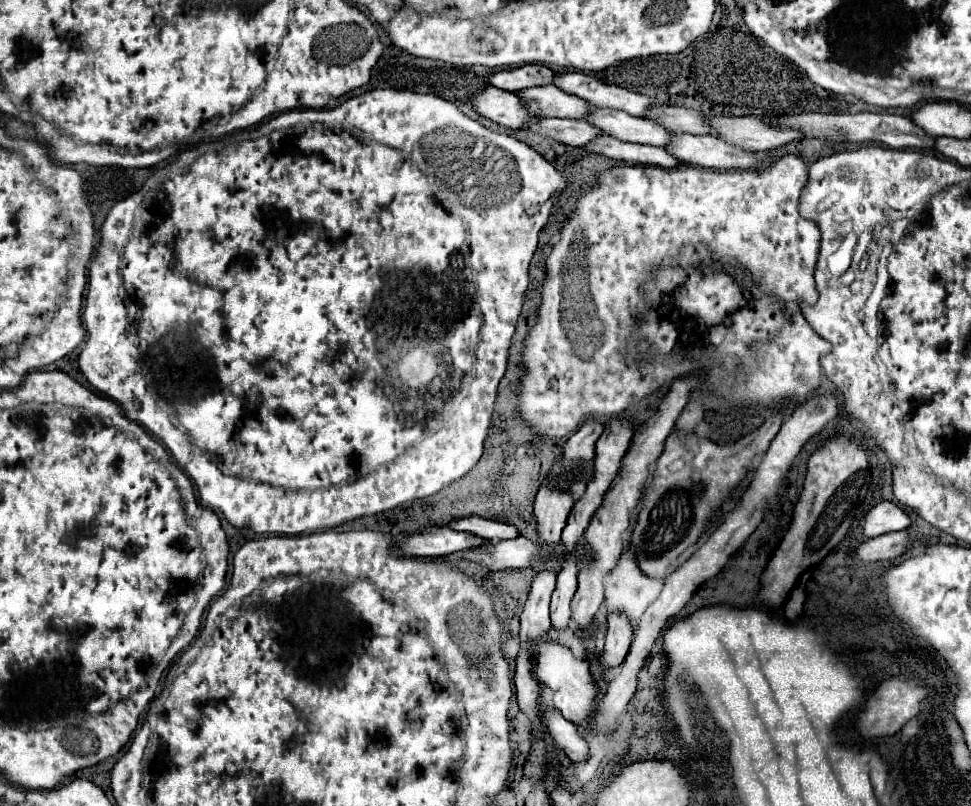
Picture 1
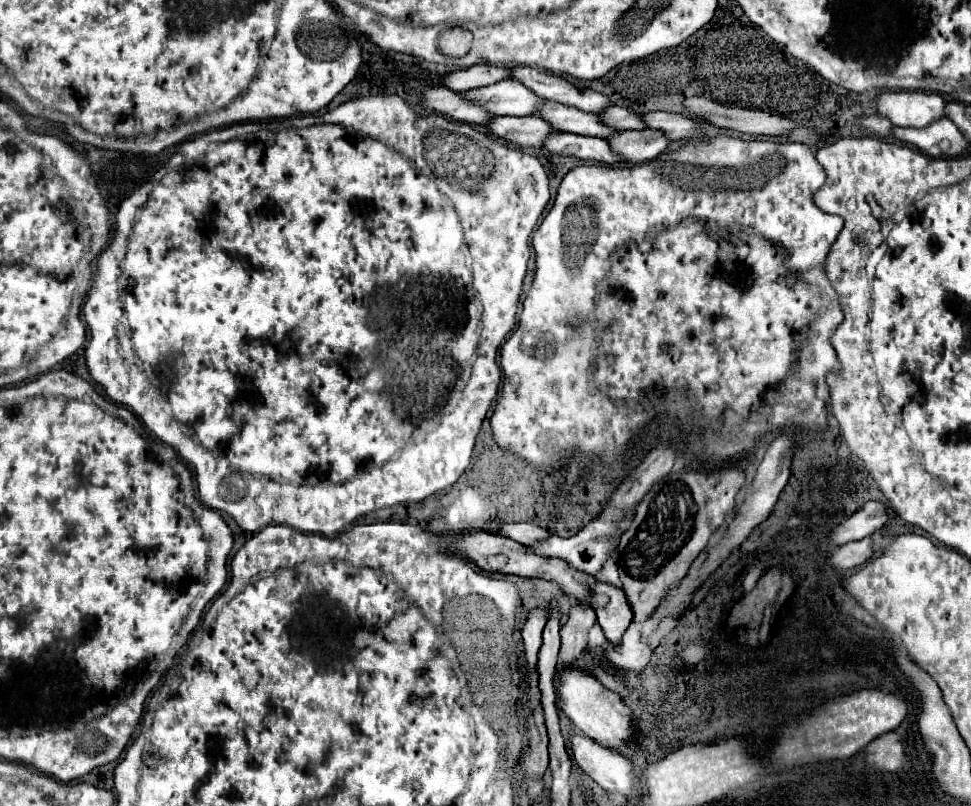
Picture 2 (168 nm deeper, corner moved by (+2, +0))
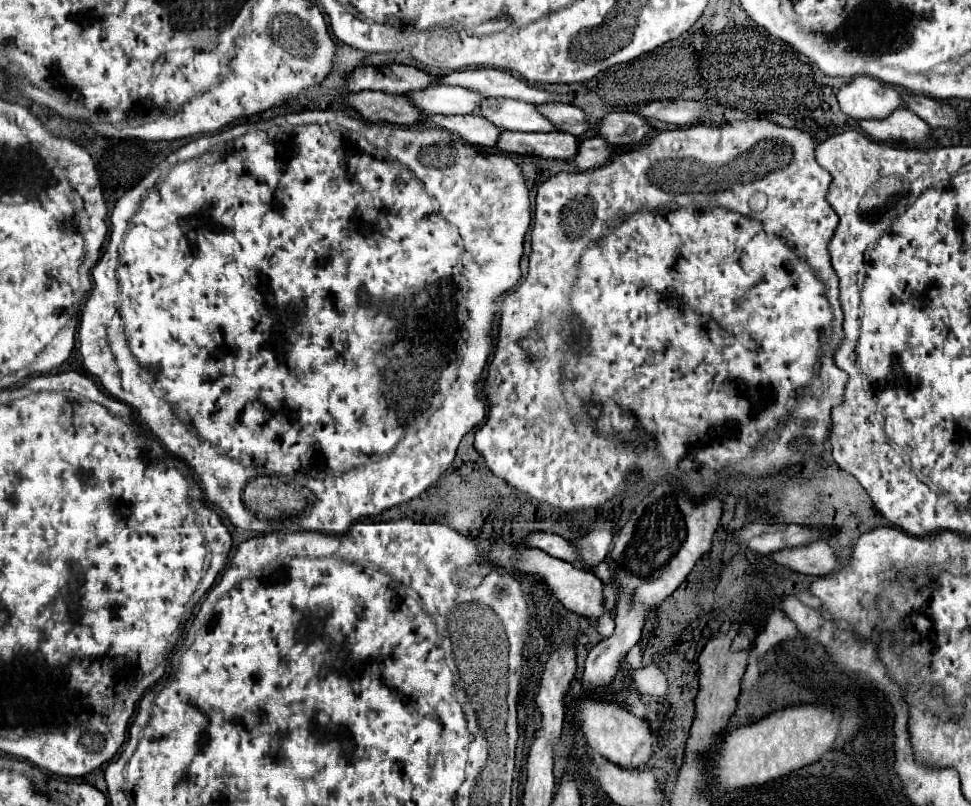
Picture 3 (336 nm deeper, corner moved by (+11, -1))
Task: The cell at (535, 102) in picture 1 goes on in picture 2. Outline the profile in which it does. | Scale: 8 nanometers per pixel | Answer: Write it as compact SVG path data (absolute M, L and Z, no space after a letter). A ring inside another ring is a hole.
M518 80L498 82L496 86L486 86L482 90L468 90L466 96L496 116L534 116L542 106L542 98Z

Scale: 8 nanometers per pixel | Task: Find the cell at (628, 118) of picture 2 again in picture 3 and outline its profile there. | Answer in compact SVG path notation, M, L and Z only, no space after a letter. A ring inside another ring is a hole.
M541 103L541 105L535 105L535 107L537 107L537 111L543 117L547 117L557 127L557 131L571 133L571 135L579 137L585 131L593 129L585 121L583 111L579 107L575 107L575 105L567 105L567 103Z

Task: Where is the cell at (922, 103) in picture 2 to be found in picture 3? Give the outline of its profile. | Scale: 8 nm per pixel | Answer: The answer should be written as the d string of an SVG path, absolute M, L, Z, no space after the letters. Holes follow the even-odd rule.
M859 75L843 85L837 93L841 111L853 119L883 119L891 111L905 107L899 99L899 91L881 81Z

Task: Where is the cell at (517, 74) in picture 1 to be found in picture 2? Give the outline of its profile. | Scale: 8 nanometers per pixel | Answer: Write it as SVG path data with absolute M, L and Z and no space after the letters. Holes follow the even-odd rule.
M482 64L482 66L472 66L466 70L458 70L454 74L448 74L444 84L450 90L466 92L466 90L474 90L474 88L492 86L492 84L496 84L500 80L508 80L508 78L510 78L510 68Z

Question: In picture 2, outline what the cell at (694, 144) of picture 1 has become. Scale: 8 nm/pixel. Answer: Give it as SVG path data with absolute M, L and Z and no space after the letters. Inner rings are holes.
M628 130L618 134L618 138L608 140L618 154L626 154L628 162L646 162L654 160L670 148L670 138L660 130Z

